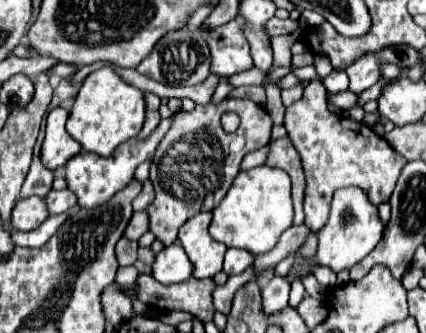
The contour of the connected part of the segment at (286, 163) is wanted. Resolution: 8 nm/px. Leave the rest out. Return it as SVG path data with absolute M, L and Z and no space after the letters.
M278 138L270 146L270 154L266 160L268 166L282 168L284 172L290 174L292 178L292 200L294 200L294 224L304 222L304 194L306 194L306 178L304 178L304 168L300 162L300 154L290 142L290 138Z

